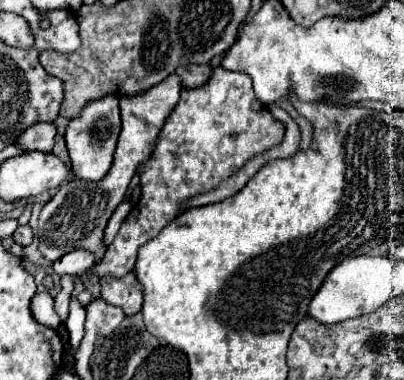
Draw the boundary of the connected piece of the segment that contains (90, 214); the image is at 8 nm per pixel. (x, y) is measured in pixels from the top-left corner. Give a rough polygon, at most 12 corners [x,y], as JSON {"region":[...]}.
{"region":[[170,75],[122,95],[104,179],[74,177],[42,207],[42,255],[104,257],[104,229],[180,97]]}

